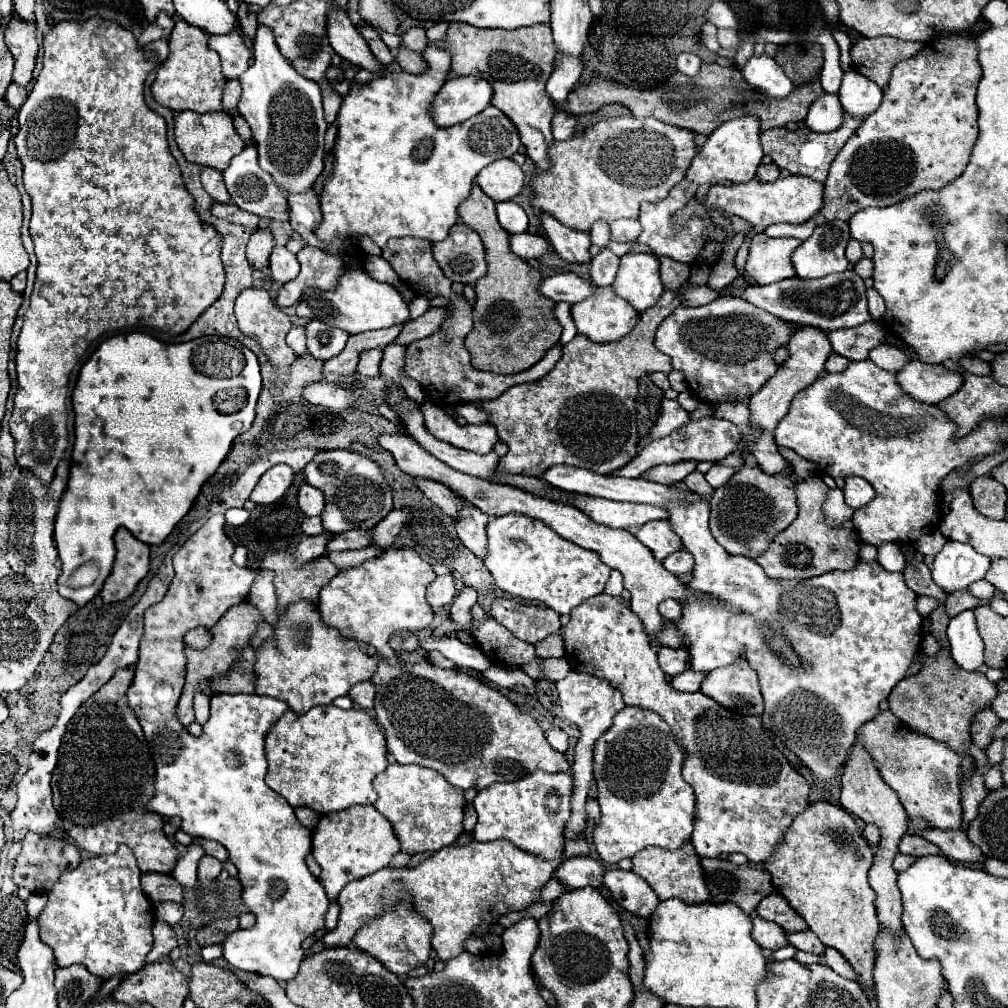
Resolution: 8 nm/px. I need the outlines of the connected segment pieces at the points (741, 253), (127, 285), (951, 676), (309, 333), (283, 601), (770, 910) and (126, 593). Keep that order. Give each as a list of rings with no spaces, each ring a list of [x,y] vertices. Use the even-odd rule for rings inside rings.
[[[750,232],[746,238],[744,243],[742,244],[742,247],[739,248],[738,253],[736,255],[736,268],[738,270],[738,273],[740,273],[740,275],[744,275],[744,266],[746,263],[746,259],[749,253],[749,246],[750,246],[750,241],[751,241],[751,237],[753,237],[753,235],[756,234],[753,232]]]
[[[92,17],[86,21],[60,21],[54,25],[48,35],[44,35],[44,67],[30,91],[26,103],[18,111],[20,129],[14,137],[18,157],[24,165],[24,189],[32,197],[32,219],[30,219],[30,235],[34,241],[34,253],[38,257],[38,271],[34,293],[30,299],[30,307],[24,313],[24,325],[18,337],[18,353],[16,353],[16,371],[18,371],[18,391],[14,397],[14,413],[10,417],[10,431],[16,439],[16,461],[18,465],[30,469],[42,483],[50,483],[54,477],[54,469],[64,455],[68,445],[66,431],[66,395],[68,395],[68,375],[74,369],[76,361],[88,345],[108,331],[116,331],[122,327],[154,327],[166,331],[170,335],[184,333],[196,319],[202,315],[220,295],[224,287],[224,265],[220,261],[222,235],[212,227],[202,223],[200,215],[194,209],[194,197],[186,191],[184,181],[180,177],[180,167],[176,159],[168,151],[166,137],[166,121],[156,115],[142,101],[142,87],[148,73],[166,61],[168,49],[140,49],[132,31],[124,29],[116,21],[106,21],[100,17]]]
[[[944,647],[938,649],[936,657],[928,657],[926,653],[920,651],[922,657],[922,669],[920,673],[912,675],[912,677],[904,677],[902,681],[898,681],[898,685],[892,689],[888,701],[890,701],[890,711],[904,721],[910,729],[918,729],[920,733],[942,741],[946,745],[950,745],[950,749],[958,751],[962,757],[962,777],[972,777],[976,767],[974,767],[974,759],[968,753],[968,745],[970,745],[970,725],[974,715],[984,709],[990,707],[990,703],[996,697],[996,685],[990,683],[986,679],[984,673],[978,671],[964,671],[962,667],[958,667],[950,655],[946,653]]]
[[[318,319],[308,321],[304,325],[304,329],[306,329],[306,339],[308,339],[306,347],[308,347],[310,355],[314,359],[320,359],[320,361],[326,361],[326,359],[338,355],[350,337],[342,329],[328,327]]]
[[[268,551],[260,561],[260,569],[274,573],[274,587],[276,587],[276,597],[278,597],[276,611],[278,613],[284,613],[290,603],[298,603],[298,601],[310,601],[310,603],[318,605],[320,589],[338,573],[336,565],[326,555],[314,559],[306,565],[294,565],[294,551]]]
[[[770,893],[770,897],[764,897],[756,909],[758,917],[766,919],[766,921],[774,921],[778,923],[786,933],[792,931],[802,931],[808,925],[802,921],[802,917],[788,905],[788,901],[780,895],[780,893]]]
[[[120,527],[114,535],[114,543],[116,559],[100,591],[104,603],[122,601],[130,597],[140,579],[144,579],[150,569],[150,547],[138,541],[128,529]]]

